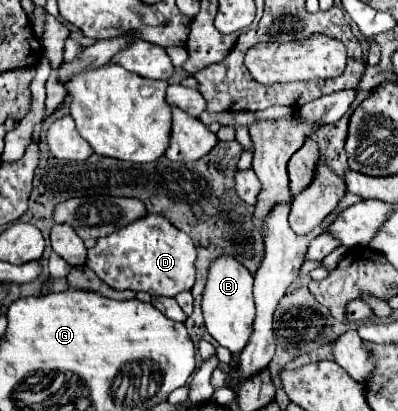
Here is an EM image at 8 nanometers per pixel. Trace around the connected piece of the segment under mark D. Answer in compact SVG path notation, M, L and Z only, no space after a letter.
M146 214L140 222L98 238L86 258L86 266L110 288L146 290L152 296L176 296L182 290L190 290L194 286L194 262L196 246L192 238L160 214Z

